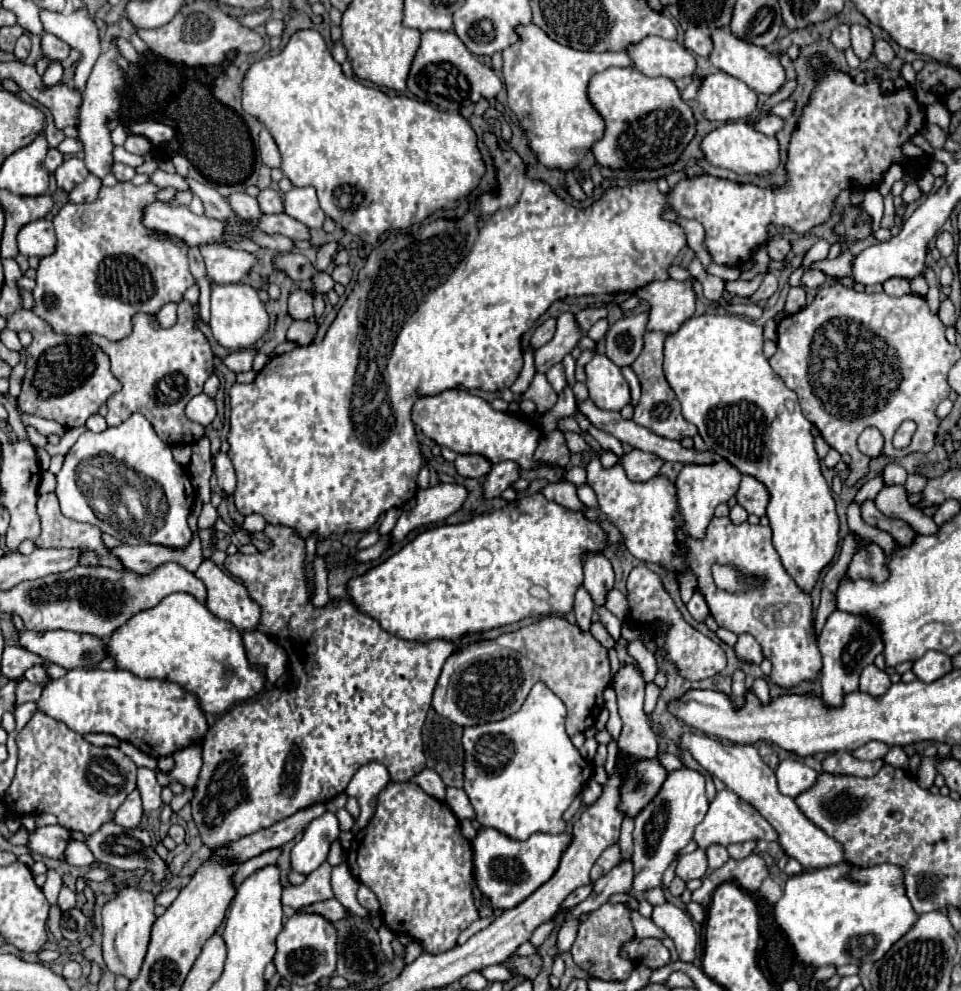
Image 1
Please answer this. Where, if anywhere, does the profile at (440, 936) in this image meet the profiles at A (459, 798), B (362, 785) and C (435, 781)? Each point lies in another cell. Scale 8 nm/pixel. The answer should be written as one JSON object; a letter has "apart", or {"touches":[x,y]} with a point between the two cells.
{"A":{"touches":[451,810]},"B":{"touches":[374,809]},"C":{"touches":[425,791]}}

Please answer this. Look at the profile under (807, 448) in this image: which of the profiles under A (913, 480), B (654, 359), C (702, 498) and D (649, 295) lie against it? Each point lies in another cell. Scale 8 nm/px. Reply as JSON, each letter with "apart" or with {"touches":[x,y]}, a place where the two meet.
{"A":"apart","B":{"touches":[674,391]},"C":{"touches":[731,463]},"D":{"touches":[681,324]}}

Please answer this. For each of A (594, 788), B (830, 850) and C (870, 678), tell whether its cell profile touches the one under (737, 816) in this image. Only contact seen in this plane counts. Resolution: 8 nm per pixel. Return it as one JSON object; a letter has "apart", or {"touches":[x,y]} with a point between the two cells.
{"A":"apart","B":{"touches":[754,808]},"C":"apart"}

